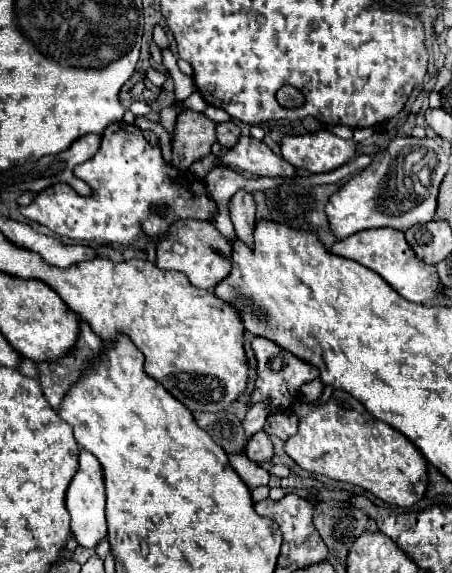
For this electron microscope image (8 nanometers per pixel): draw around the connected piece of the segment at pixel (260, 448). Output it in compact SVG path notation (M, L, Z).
M257 432L249 438L247 442L247 450L245 450L247 458L251 462L267 462L273 456L273 444L269 440L269 436L265 432Z

